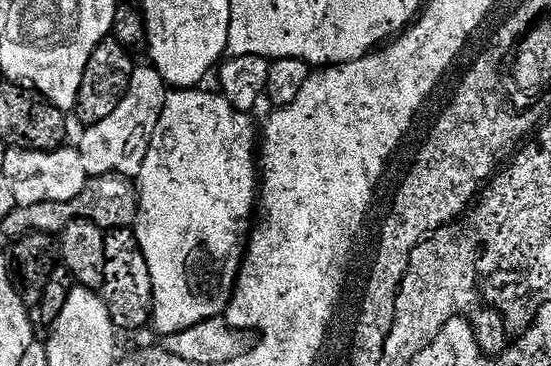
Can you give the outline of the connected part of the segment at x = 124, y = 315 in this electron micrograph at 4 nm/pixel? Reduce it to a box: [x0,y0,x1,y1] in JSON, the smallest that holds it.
[104,229,154,331]

